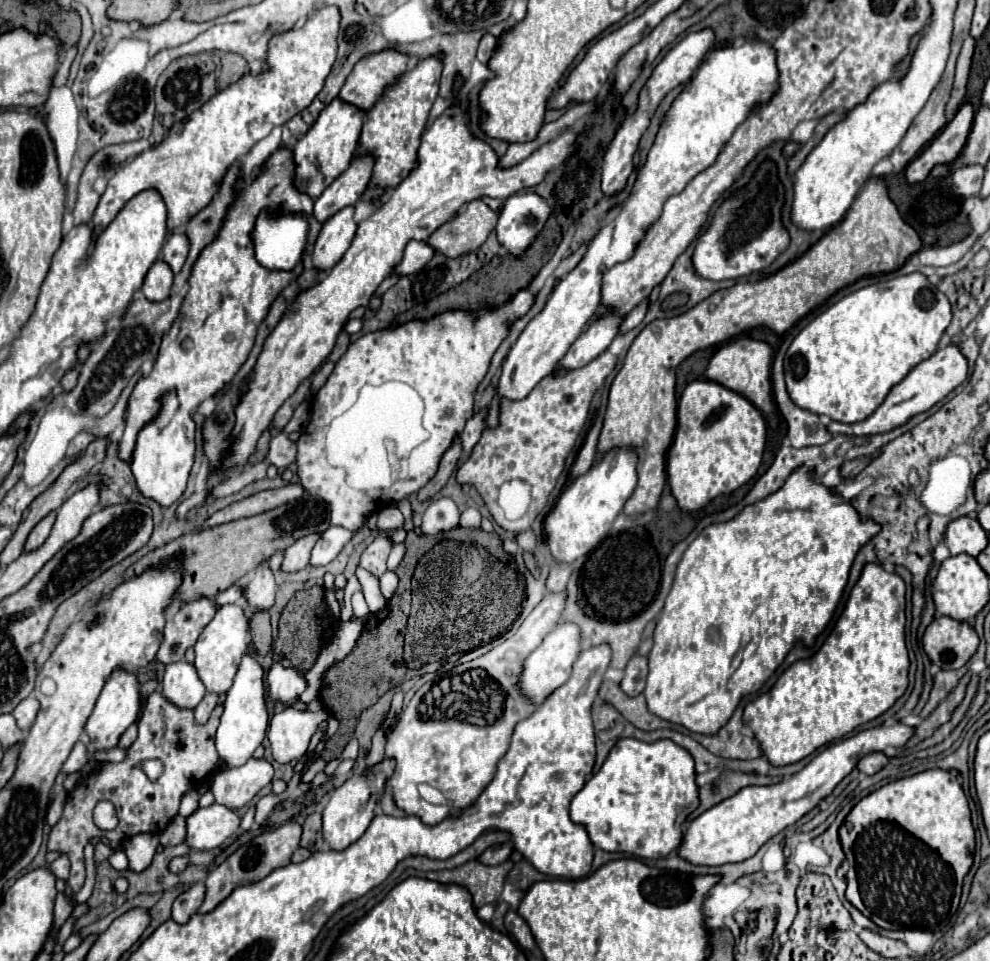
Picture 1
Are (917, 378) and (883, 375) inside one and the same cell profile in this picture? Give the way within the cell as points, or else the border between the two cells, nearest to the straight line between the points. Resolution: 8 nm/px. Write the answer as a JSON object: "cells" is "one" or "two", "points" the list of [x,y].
{"cells":"two","points":[[856,423],[869,418],[885,402],[885,398],[893,389],[893,386],[899,384],[917,364],[927,360],[938,350]]}

